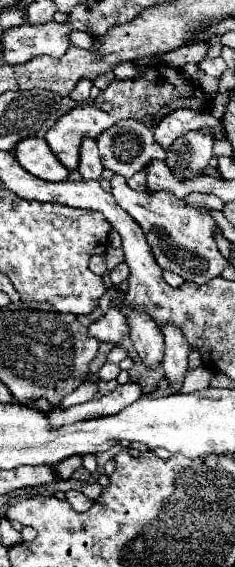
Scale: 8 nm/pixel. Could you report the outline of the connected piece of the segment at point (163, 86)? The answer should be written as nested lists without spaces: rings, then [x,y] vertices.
[[[157,61],[157,65],[151,65],[143,71],[143,75],[133,79],[113,79],[111,85],[99,93],[99,97],[93,103],[81,103],[75,109],[71,109],[67,115],[63,115],[45,135],[51,151],[59,157],[59,161],[65,163],[67,169],[79,167],[79,147],[85,137],[97,139],[105,129],[111,125],[123,121],[123,119],[135,119],[145,123],[147,127],[155,127],[165,115],[177,111],[177,109],[191,109],[197,113],[207,113],[211,107],[211,97],[201,91],[201,87],[187,79],[181,69],[175,69],[163,61]]]

